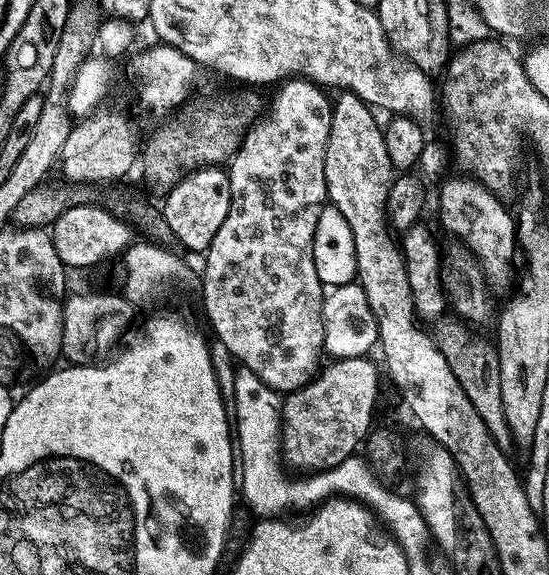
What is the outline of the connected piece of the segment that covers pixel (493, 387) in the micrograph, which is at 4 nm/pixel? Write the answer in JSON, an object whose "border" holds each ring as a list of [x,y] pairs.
{"border":[[[447,313],[436,320],[435,338],[438,349],[445,355],[449,367],[461,383],[462,390],[469,396],[469,401],[476,408],[478,415],[485,421],[494,441],[504,451],[512,446],[511,432],[505,423],[504,408],[501,407],[501,377],[499,375],[499,356],[496,355],[494,344],[487,338],[470,341],[471,335],[466,327],[468,324],[458,316]]]}

